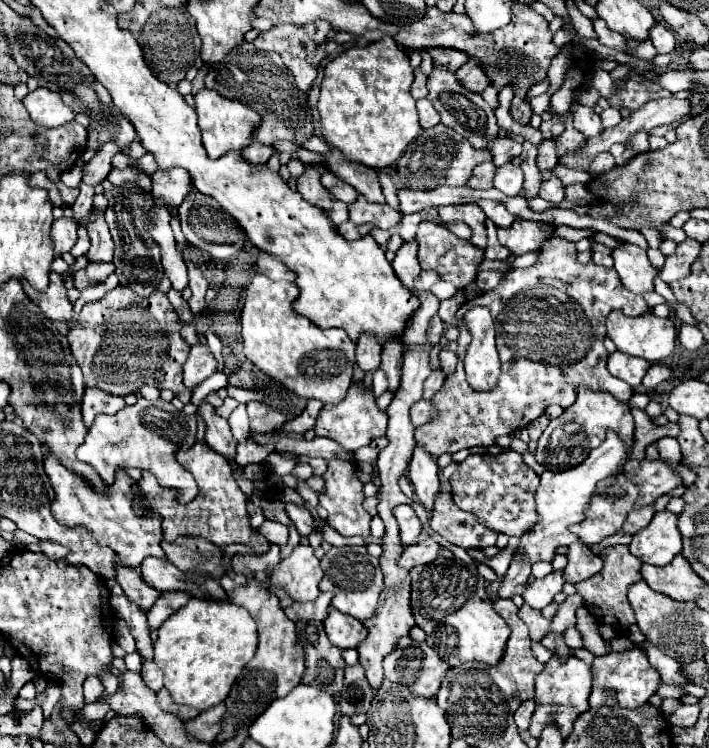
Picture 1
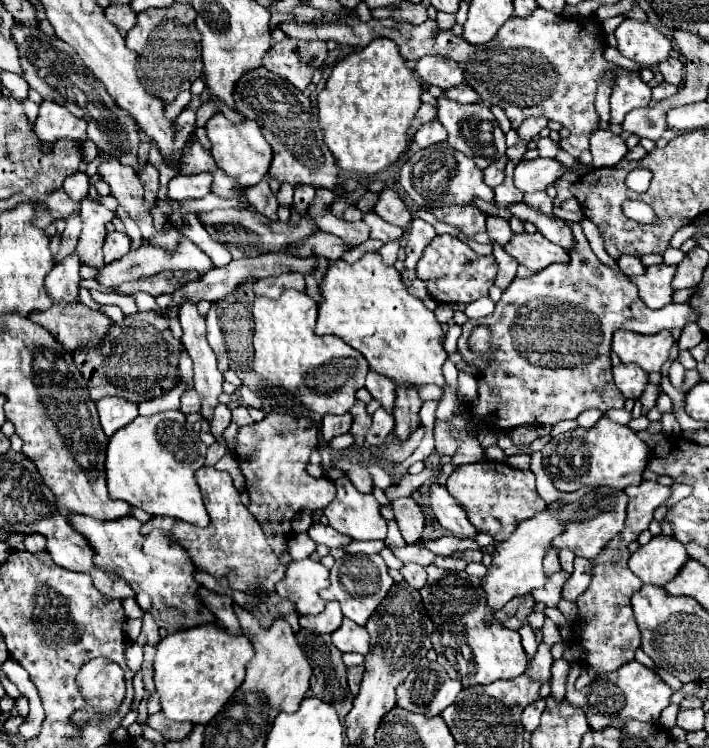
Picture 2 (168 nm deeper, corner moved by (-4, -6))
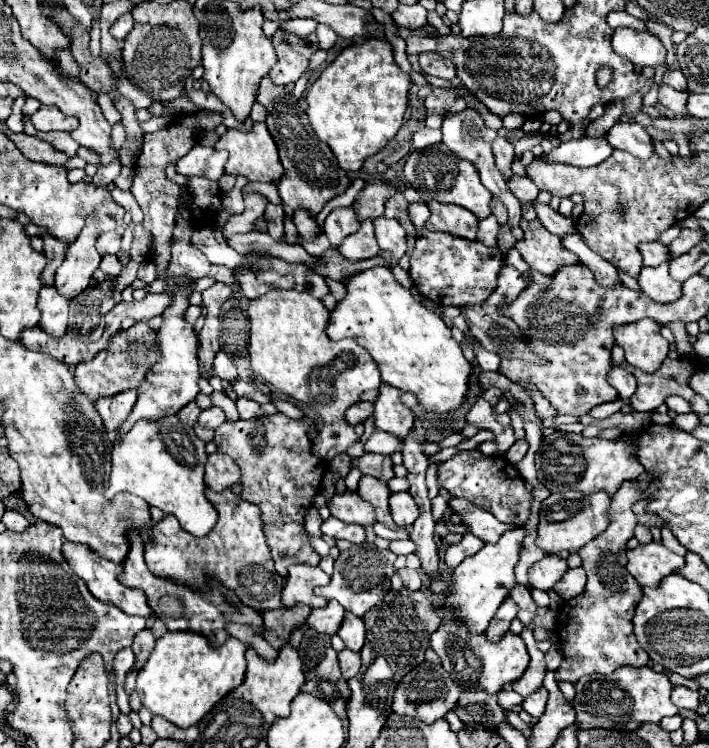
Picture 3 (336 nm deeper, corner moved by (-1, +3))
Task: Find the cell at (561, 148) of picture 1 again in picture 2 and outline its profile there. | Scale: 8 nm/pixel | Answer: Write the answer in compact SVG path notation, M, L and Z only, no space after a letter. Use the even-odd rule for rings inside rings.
M537 8L531 16L527 16L527 18L519 18L519 16L511 16L509 20L507 20L507 24L503 24L503 28L497 32L497 36L489 42L489 44L481 44L481 46L473 46L473 44L469 44L465 38L457 38L457 36L453 36L449 30L447 32L443 32L443 30L439 30L437 28L437 24L435 24L435 20L427 20L427 22L423 22L421 26L411 26L411 24L399 24L399 22L395 22L395 20L369 20L369 22L361 22L359 18L353 16L353 14L349 13L345 17L340 17L344 20L332 21L331 24L329 22L321 22L321 24L293 24L293 22L287 22L287 24L281 24L281 30L287 34L287 36L291 36L291 38L299 38L299 40L335 40L335 42L339 42L339 44L349 44L349 46L355 46L355 48L365 48L371 40L375 40L375 38L389 38L389 40L393 40L395 44L397 44L397 48L399 48L399 52L401 52L401 56L405 58L405 60L419 60L419 58L423 58L423 56L427 56L427 54L435 54L435 56L445 56L445 58L451 58L451 60L455 60L455 62L459 62L461 66L469 66L469 68L462 68L464 72L464 78L467 80L467 83L471 88L475 88L475 92L479 92L479 96L481 96L481 100L485 102L485 104L489 104L489 106L501 106L505 112L507 112L507 118L511 120L511 124L513 124L513 130L517 130L519 128L519 124L523 122L523 120L527 120L529 116L545 116L545 118L549 118L549 120L557 120L557 122L561 122L565 128L568 128L570 135L567 138L561 139L559 141L559 146L569 152L573 158L579 158L579 154L585 152L585 150L589 150L589 134L591 132L595 132L595 128L599 128L599 118L597 118L597 112L595 112L595 106L593 106L593 100L595 100L595 90L597 90L597 84L599 84L599 80L601 80L601 76L605 74L605 72L615 72L615 88L613 88L613 94L611 94L611 120L615 122L615 124L621 124L623 122L623 118L625 118L625 114L627 112L631 112L633 108L641 108L641 106L647 106L649 102L651 102L651 88L639 78L639 72L629 72L627 68L621 68L621 66L617 66L617 64L611 64L611 62L607 62L605 58L603 58L603 50L605 50L605 46L607 46L607 40L605 40L605 32L603 32L603 28L601 28L601 22L597 20L597 18L581 18L579 22L577 20L571 20L571 18L561 18L561 16L557 16L557 14L553 14L553 12L547 12L547 10L543 10L543 8Z

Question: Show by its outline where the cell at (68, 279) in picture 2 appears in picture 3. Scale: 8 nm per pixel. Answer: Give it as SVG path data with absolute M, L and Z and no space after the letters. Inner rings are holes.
M44 285L40 289L40 327L44 327L48 333L62 337L66 333L68 327L68 307L70 307L70 299L62 297L56 289L56 285Z

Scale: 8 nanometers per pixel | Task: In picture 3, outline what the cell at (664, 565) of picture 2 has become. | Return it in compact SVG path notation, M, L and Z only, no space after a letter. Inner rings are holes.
M662 541L628 549L626 569L642 587L656 587L662 577L676 573L680 567L684 567L684 557L670 551Z

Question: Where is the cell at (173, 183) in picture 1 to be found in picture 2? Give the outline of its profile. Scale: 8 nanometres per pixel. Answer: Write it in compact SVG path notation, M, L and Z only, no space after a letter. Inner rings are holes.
M177 174L169 182L169 196L173 200L203 198L211 192L213 174Z

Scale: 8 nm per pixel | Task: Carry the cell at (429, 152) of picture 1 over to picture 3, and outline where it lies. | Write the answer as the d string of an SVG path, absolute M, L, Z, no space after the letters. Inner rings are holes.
M432 145L426 149L414 149L404 163L404 179L410 187L414 187L424 201L440 201L440 203L454 203L468 211L472 211L478 219L488 217L490 211L490 199L492 193L480 183L480 177L476 175L476 169L472 163L464 163L462 159L456 159L452 151L442 151L440 145Z

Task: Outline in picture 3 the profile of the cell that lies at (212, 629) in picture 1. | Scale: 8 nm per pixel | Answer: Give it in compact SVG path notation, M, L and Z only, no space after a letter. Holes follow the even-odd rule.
M168 631L156 641L152 655L142 667L136 691L154 715L162 715L182 729L196 725L228 691L242 683L246 673L244 651L244 643L236 637L228 637L224 645L214 647L196 631Z

